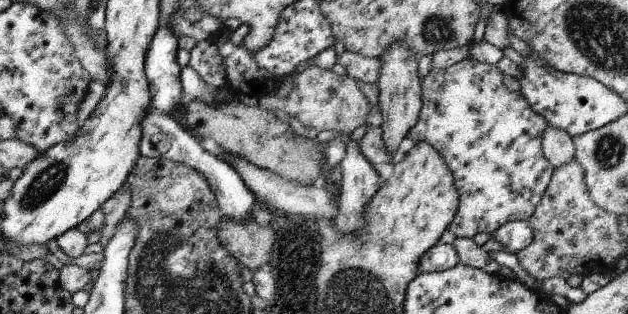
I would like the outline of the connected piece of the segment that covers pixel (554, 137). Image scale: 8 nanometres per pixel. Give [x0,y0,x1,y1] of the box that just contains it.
[542,125,575,168]

